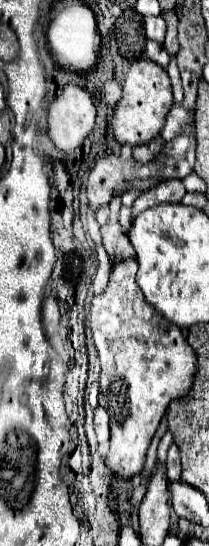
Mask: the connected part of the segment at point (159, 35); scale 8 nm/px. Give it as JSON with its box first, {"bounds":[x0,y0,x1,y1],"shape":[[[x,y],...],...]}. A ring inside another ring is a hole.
{"bounds":[145,17,165,43],"shape":[[[145,17],[145,35],[157,43],[165,39],[165,21],[161,17]]]}

